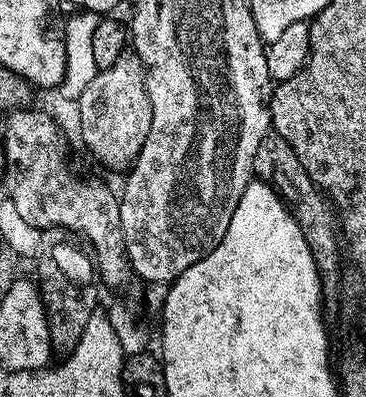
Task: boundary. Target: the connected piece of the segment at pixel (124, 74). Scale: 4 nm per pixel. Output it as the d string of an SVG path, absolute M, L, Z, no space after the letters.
M125 51L113 66L98 71L91 83L88 83L83 95L75 102L77 117L81 120L81 137L87 148L93 150L93 157L101 165L109 169L128 170L137 160L139 151L147 139L147 131L151 131L151 103L145 90L145 76L140 57Z

